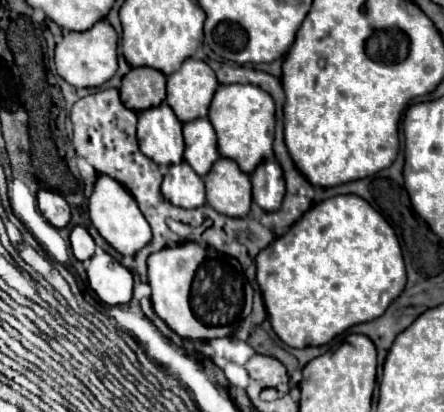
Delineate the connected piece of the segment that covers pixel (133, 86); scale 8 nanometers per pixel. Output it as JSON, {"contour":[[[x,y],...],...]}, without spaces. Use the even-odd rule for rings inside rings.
{"contour":[[[132,68],[120,86],[120,100],[126,108],[140,112],[162,104],[166,98],[166,76],[154,68]]]}

